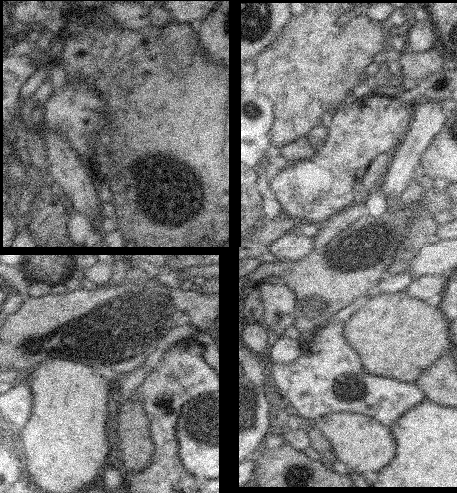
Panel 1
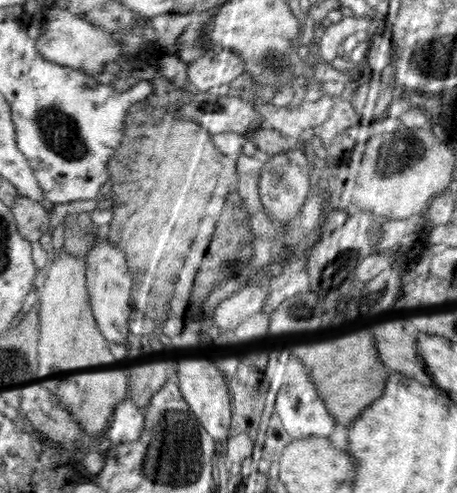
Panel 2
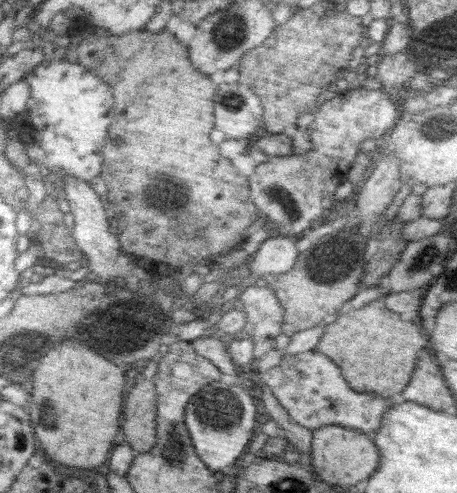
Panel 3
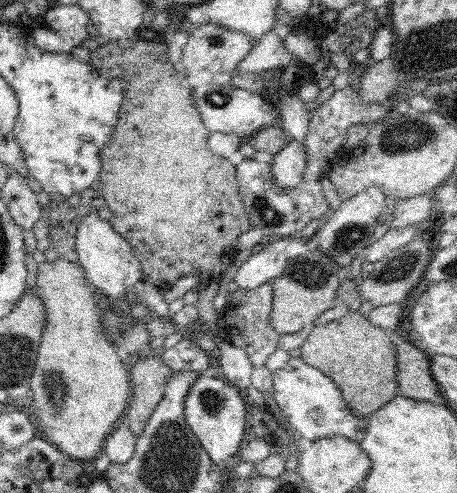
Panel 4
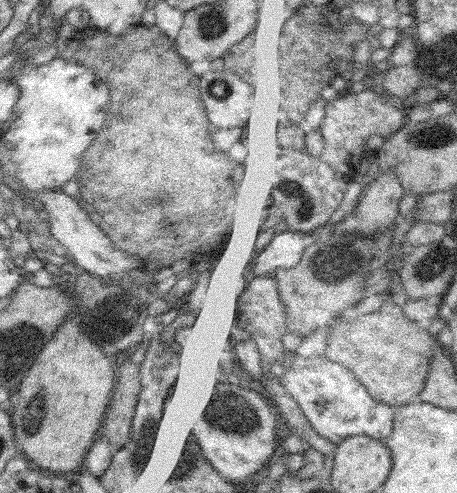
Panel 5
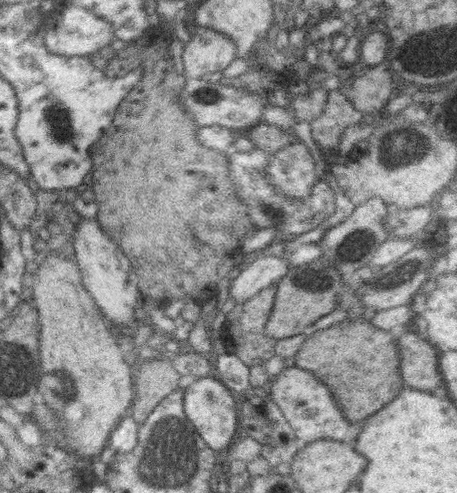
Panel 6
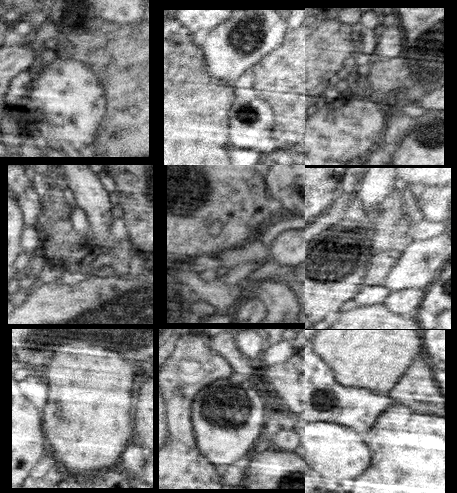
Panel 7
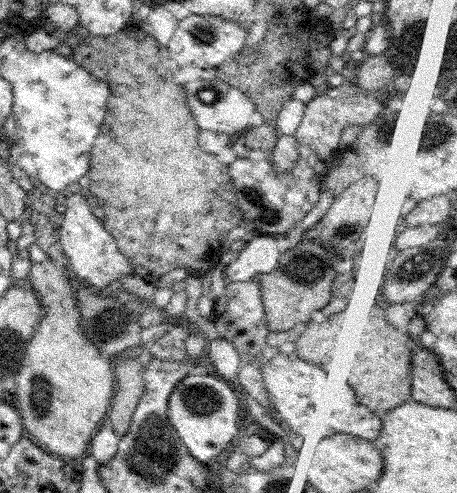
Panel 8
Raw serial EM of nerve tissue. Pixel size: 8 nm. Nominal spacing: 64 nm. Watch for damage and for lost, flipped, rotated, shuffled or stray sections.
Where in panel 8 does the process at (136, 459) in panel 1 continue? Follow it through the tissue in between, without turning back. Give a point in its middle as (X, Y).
(131, 388)

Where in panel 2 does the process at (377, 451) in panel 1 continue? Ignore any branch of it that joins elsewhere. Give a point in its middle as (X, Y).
(308, 468)

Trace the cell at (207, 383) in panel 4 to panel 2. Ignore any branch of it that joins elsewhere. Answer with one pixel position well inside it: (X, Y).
(203, 388)

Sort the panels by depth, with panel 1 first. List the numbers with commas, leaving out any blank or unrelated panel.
1, 7, 3, 5, 8, 4, 6, 2

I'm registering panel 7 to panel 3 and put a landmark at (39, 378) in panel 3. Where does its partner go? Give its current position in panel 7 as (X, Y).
(51, 372)

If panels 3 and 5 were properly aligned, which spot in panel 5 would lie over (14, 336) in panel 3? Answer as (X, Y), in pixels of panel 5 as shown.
(17, 329)

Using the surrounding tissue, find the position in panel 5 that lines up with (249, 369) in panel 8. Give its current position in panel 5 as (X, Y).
(273, 377)

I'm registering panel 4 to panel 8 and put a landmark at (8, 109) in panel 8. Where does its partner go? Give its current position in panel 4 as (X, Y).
(17, 111)

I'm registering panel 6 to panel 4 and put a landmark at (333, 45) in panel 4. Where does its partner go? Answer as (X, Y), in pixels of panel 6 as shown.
(323, 47)

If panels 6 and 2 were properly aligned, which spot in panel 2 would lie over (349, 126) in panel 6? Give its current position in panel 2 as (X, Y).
(352, 129)

